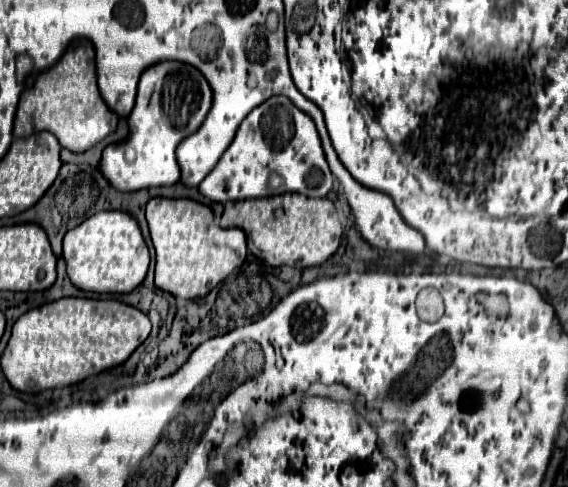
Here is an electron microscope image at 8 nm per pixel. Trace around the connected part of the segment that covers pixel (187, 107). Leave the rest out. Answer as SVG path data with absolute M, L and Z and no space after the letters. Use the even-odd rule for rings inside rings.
M157 62L139 80L135 108L129 114L129 138L103 150L101 172L113 188L137 192L153 186L173 186L181 170L175 160L177 144L191 136L205 120L213 102L213 92L203 74L185 62Z

